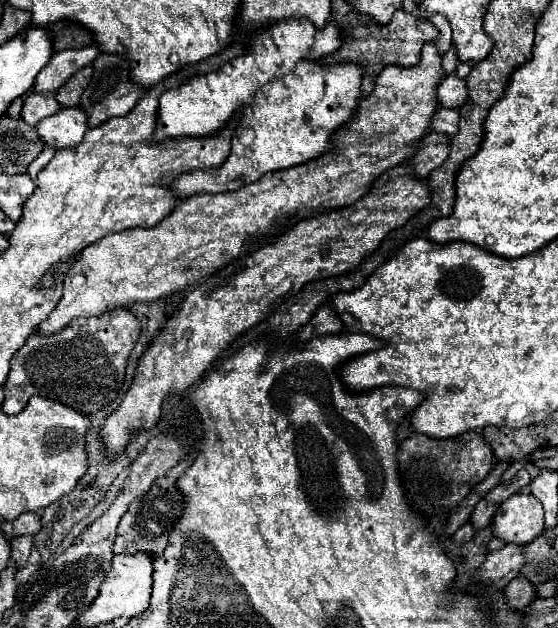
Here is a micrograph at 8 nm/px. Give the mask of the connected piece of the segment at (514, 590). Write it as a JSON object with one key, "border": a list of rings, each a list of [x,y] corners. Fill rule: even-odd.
{"border":[[[519,576],[519,578],[513,578],[509,582],[509,586],[505,588],[505,598],[511,608],[527,610],[527,608],[531,608],[533,600],[537,598],[537,590],[527,578]]]}

